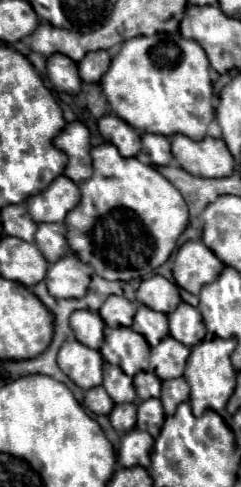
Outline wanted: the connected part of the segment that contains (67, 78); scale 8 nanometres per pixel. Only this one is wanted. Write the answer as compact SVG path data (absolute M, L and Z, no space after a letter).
M50 55L48 57L48 81L56 91L64 93L80 93L82 81L78 77L78 65L70 61L66 55Z

